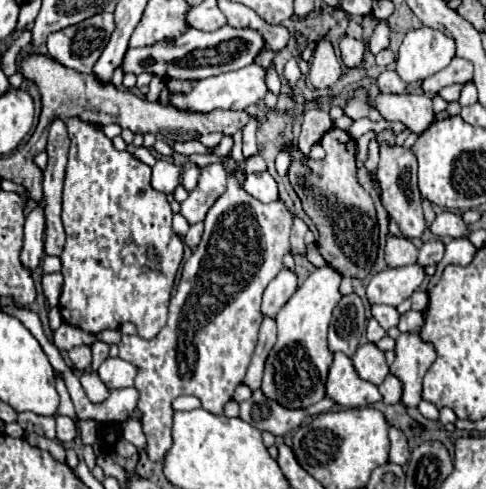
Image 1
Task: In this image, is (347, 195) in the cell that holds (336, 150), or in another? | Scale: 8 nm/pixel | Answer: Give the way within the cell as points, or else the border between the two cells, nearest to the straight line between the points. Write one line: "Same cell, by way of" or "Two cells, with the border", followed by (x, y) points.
Same cell, by way of (340, 175)

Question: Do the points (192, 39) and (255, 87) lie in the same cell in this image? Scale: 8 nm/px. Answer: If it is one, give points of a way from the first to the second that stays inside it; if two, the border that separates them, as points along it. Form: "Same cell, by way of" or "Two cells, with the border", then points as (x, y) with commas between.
Two cells, with the border (197, 81), (204, 80), (205, 78), (210, 78), (213, 76), (218, 76), (219, 74), (225, 72), (240, 70), (245, 66), (254, 64)

